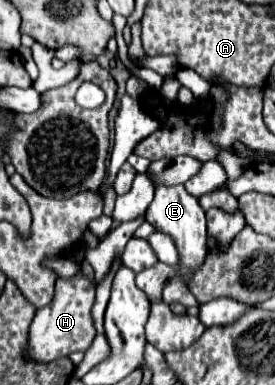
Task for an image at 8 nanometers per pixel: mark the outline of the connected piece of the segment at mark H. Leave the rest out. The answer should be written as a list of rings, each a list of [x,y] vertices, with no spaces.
[[[82,273],[72,279],[60,277],[52,303],[48,307],[38,309],[30,325],[32,357],[38,361],[54,361],[58,357],[68,357],[70,353],[76,351],[88,351],[88,347],[96,337],[96,329],[92,321],[94,297],[96,297],[96,289]]]

